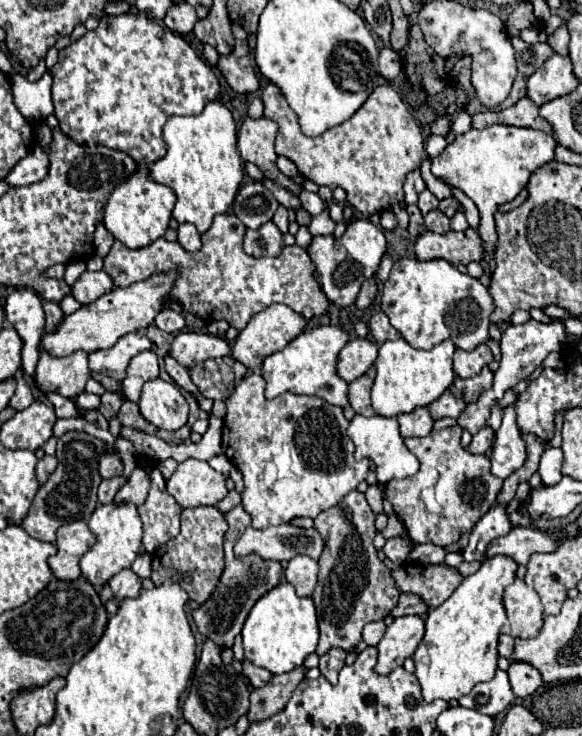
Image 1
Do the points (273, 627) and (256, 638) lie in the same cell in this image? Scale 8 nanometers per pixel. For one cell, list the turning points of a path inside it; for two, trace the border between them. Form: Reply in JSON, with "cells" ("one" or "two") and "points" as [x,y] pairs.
{"cells":"one","points":[[264,629]]}

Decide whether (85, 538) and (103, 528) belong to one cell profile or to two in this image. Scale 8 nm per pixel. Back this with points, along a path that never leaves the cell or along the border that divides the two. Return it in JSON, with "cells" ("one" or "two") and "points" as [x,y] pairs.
{"cells":"two","points":[[81,577],[80,560],[97,542],[97,536],[90,530],[87,521]]}

